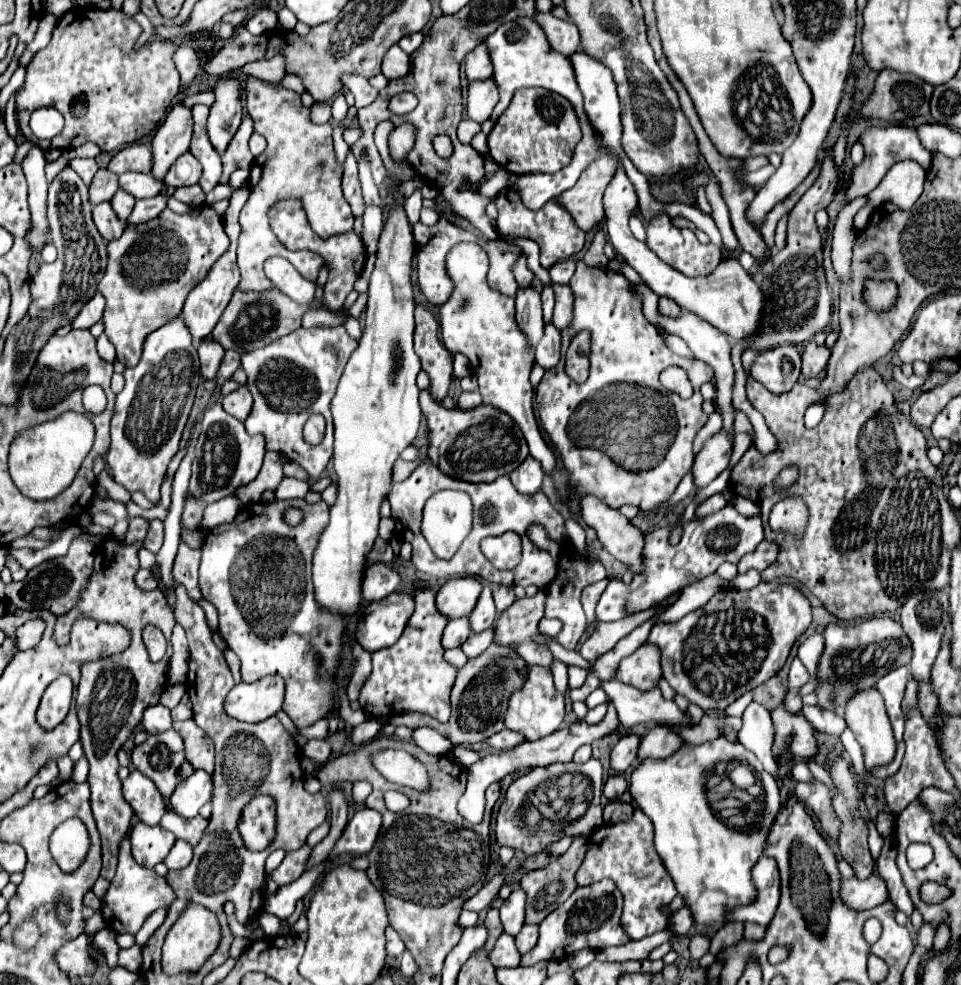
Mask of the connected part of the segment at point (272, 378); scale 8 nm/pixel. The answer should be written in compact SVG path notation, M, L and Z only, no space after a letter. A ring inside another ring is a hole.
M315 326L299 328L289 336L283 336L263 348L241 356L241 366L247 374L247 388L251 390L255 400L253 410L245 420L247 432L263 434L267 450L281 452L291 462L297 462L311 480L323 474L333 454L333 418L329 404L337 392L343 368L355 348L357 340L351 338L343 326ZM315 412L325 416L327 432L319 446L309 446L303 442L301 426Z

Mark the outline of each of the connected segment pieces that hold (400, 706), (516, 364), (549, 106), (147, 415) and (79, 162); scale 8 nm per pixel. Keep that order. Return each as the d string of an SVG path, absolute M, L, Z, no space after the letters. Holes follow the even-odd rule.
M421 588L415 592L415 612L407 622L403 636L391 646L373 652L373 670L367 676L359 704L369 718L387 720L393 714L401 712L421 712L433 716L439 722L447 722L451 716L451 690L457 678L457 668L449 664L443 654L441 644L443 630L449 622L449 616L441 614L435 606L435 592Z
M461 242L455 248L451 248L451 252L447 254L447 274L451 276L451 280L455 284L455 292L451 294L451 298L439 310L443 344L447 346L449 352L453 352L453 354L463 352L469 358L471 372L479 380L479 394L483 396L483 404L491 404L491 406L507 412L519 424L519 428L523 430L525 440L529 444L529 454L543 464L545 474L551 474L553 468L555 468L555 456L553 456L551 448L545 444L545 440L539 432L539 426L535 422L535 414L533 414L533 386L529 382L529 372L535 364L533 362L533 350L529 348L525 335L519 330L515 322L515 299L504 296L497 290L491 290L487 286L485 268L481 266L481 272L477 270L477 266L473 264L473 252L483 252L483 248L475 242Z
M523 88L515 92L511 106L501 114L489 134L489 154L511 174L557 172L573 158L573 150L581 140L581 122L575 108L561 94L543 88Z
M183 316L173 318L159 330L151 332L143 344L141 362L123 372L125 388L117 394L115 416L111 420L111 446L107 452L107 468L117 484L133 490L143 490L145 496L157 504L161 482L167 464L179 450L181 432L189 418L195 390L199 384L199 358L193 348L189 328ZM141 412L141 446L135 440L135 418Z
M75 158L75 160L71 162L71 168L75 168L75 170L77 170L77 174L81 176L81 180L83 180L87 186L91 184L91 180L93 180L95 172L99 170L97 162L95 162L95 160L91 160L91 158L87 158L87 160L83 160L83 158Z

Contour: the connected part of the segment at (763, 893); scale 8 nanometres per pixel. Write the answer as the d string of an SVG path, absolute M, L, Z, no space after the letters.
M761 858L753 870L751 878L757 890L757 896L751 904L743 904L743 908L731 908L725 914L725 922L757 922L761 926L767 926L771 922L771 916L775 914L775 908L779 904L779 872L775 868L775 860Z

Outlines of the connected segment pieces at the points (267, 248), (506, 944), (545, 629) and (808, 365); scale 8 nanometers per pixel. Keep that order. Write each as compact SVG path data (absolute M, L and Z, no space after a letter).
M247 76L247 112L251 114L255 122L255 132L267 138L265 152L255 158L249 178L251 196L245 202L239 222L241 222L241 236L239 236L239 248L237 248L237 264L241 270L241 282L239 290L243 292L267 292L273 290L273 282L265 278L263 262L271 256L283 256L287 258L295 270L315 282L319 276L319 270L327 266L327 262L309 250L297 250L289 252L273 234L265 216L267 206L273 204L275 198L299 198L305 200L305 212L307 220L313 228L313 232L327 240L331 236L345 234L353 228L353 214L347 204L347 200L341 194L341 174L343 166L335 158L331 132L331 122L315 124L311 122L309 108L303 106L301 96L293 90L283 88L279 82L265 82L255 76Z
M501 934L493 952L491 952L491 962L499 968L499 966L509 966L515 968L521 964L521 954L515 946L515 936L511 934Z
M543 617L539 622L539 631L550 637L555 637L562 628L562 622L559 619L549 619Z
M811 340L811 342L805 346L803 354L801 354L801 360L803 360L801 374L803 374L805 378L815 378L815 376L819 376L819 374L825 370L825 366L827 366L827 362L829 362L829 356L831 356L831 352L829 352L825 346L817 346L817 344Z

